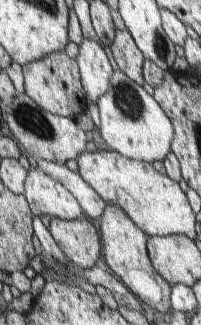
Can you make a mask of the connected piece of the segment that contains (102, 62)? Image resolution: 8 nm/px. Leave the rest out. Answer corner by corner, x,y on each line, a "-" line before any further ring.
92,38
83,39
77,61
81,70
81,80
85,95
90,103
97,104
102,95
106,95
112,86
114,67
106,53
104,45

